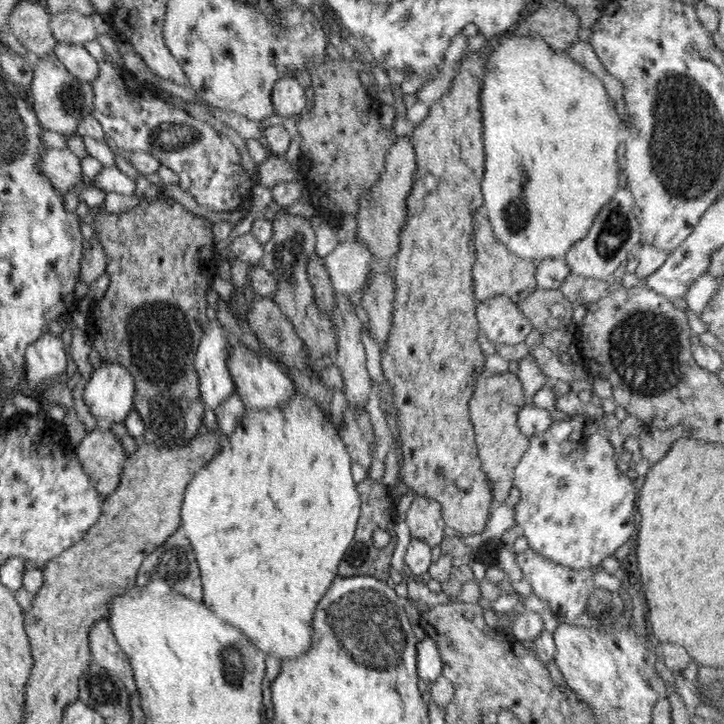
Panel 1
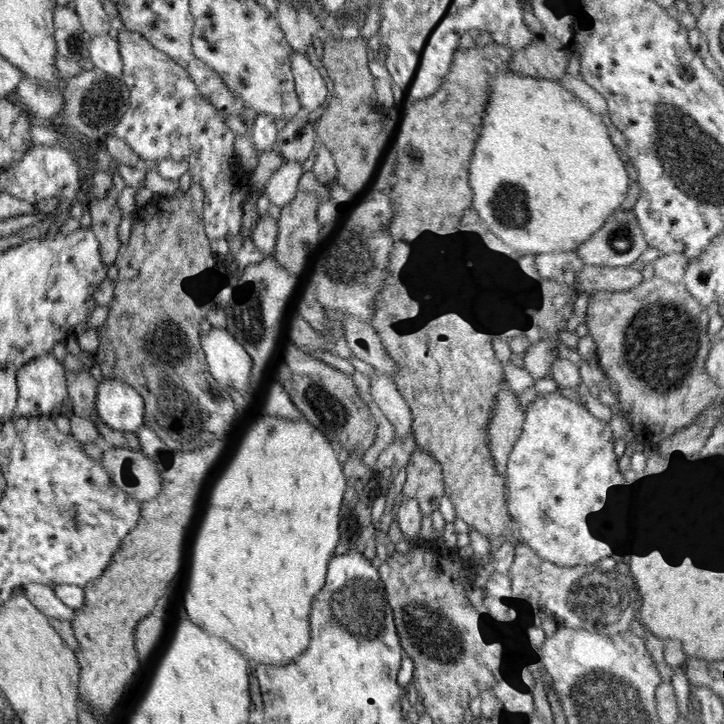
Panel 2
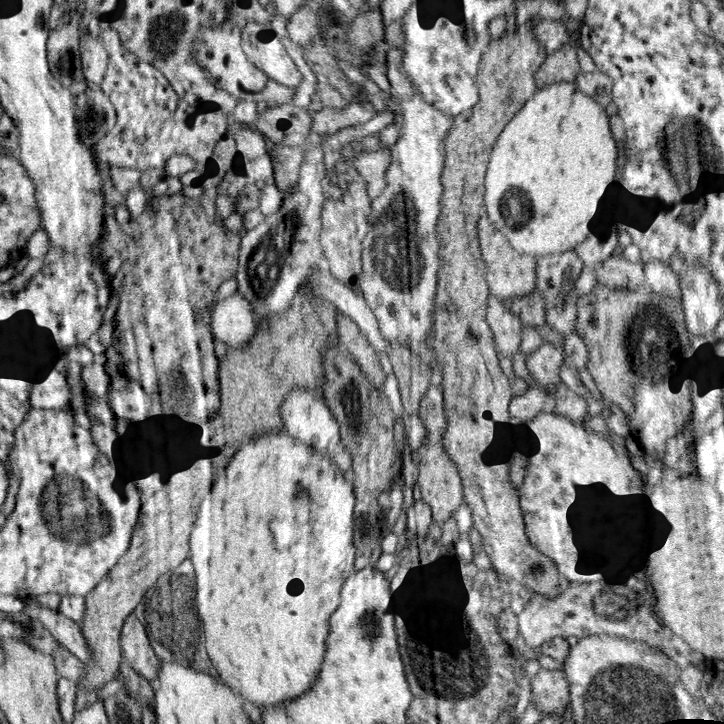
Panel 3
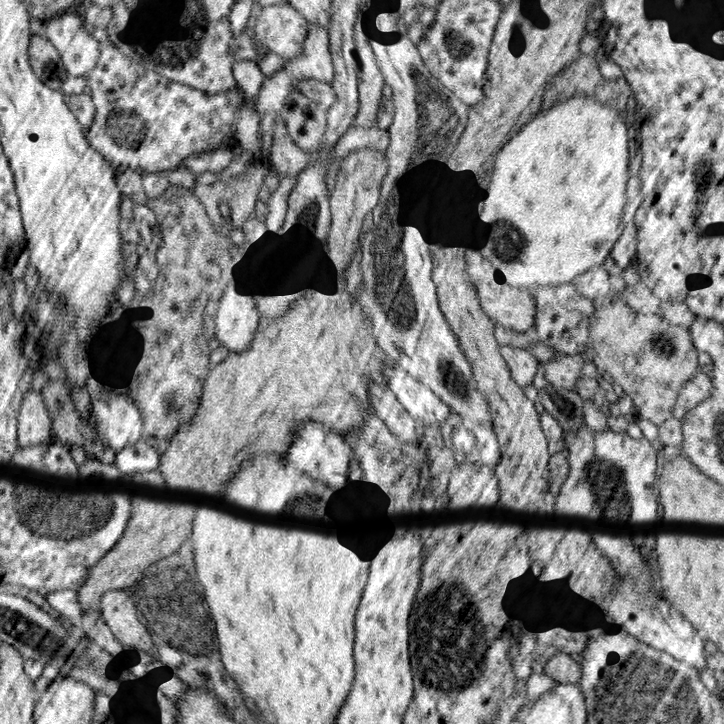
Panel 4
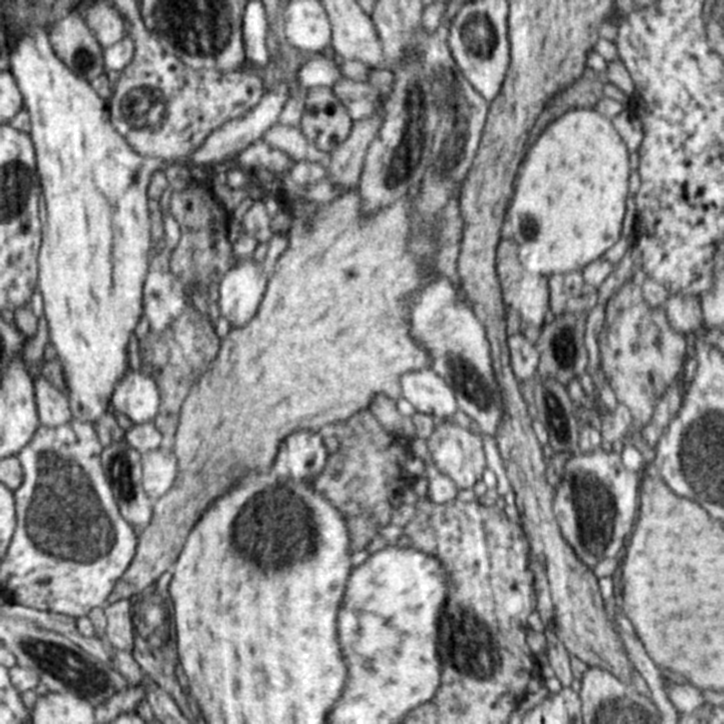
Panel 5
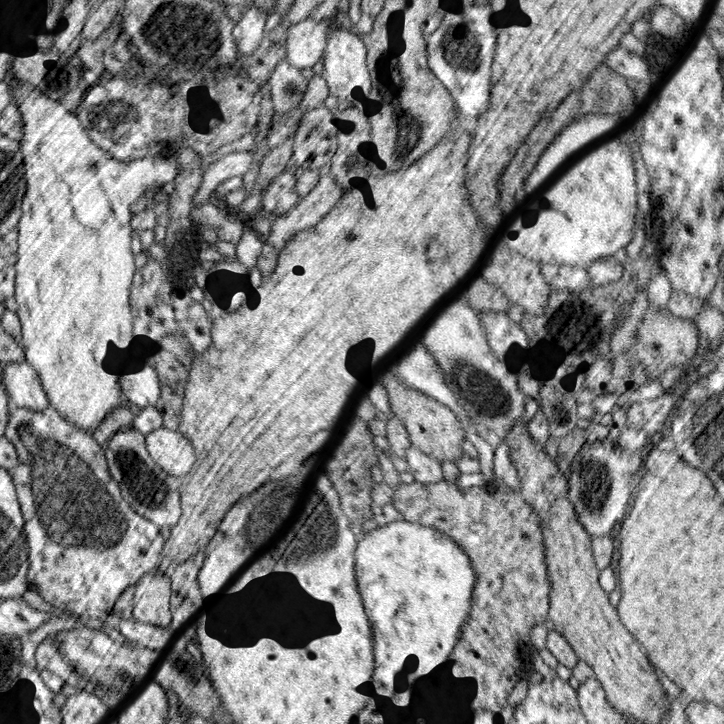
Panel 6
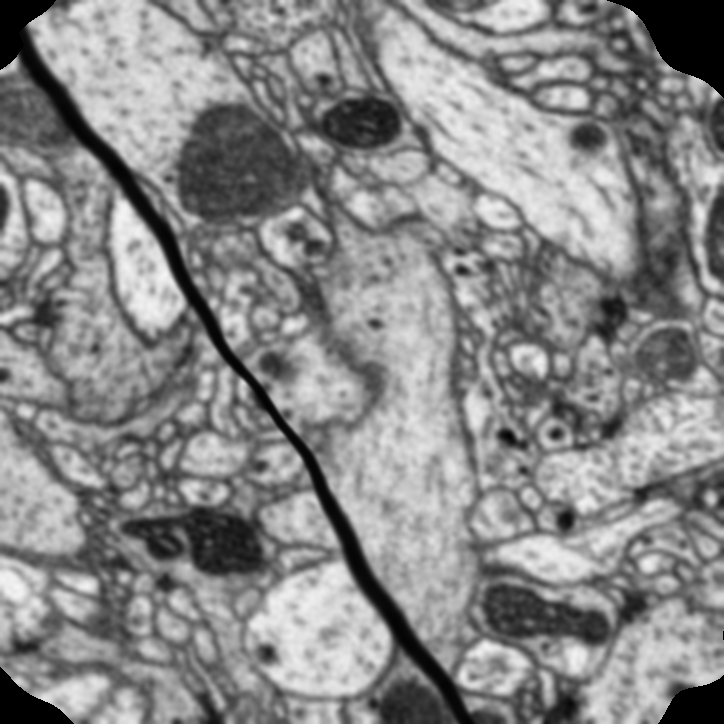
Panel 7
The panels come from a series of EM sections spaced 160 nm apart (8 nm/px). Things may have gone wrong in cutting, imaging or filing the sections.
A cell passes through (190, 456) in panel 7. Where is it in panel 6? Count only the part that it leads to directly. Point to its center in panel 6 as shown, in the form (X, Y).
(484, 386)

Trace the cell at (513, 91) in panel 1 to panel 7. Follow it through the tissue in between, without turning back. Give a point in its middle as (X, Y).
(327, 632)

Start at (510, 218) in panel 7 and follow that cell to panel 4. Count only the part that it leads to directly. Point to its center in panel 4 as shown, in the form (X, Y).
(121, 425)

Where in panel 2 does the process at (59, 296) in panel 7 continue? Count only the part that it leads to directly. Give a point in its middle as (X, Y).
(455, 652)

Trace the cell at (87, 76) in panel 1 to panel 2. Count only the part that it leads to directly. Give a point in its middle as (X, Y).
(105, 53)

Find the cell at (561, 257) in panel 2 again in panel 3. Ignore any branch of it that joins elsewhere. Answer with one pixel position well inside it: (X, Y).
(557, 272)

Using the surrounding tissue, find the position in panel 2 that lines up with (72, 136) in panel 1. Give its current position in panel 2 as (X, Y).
(91, 142)

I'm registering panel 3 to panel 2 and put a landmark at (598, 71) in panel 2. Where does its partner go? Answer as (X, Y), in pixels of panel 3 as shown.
(600, 52)

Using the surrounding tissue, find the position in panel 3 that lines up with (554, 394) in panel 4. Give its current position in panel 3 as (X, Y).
(538, 383)

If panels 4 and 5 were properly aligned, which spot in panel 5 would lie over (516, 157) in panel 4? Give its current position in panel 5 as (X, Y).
(529, 145)

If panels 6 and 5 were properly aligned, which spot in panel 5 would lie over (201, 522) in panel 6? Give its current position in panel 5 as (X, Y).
(181, 542)

